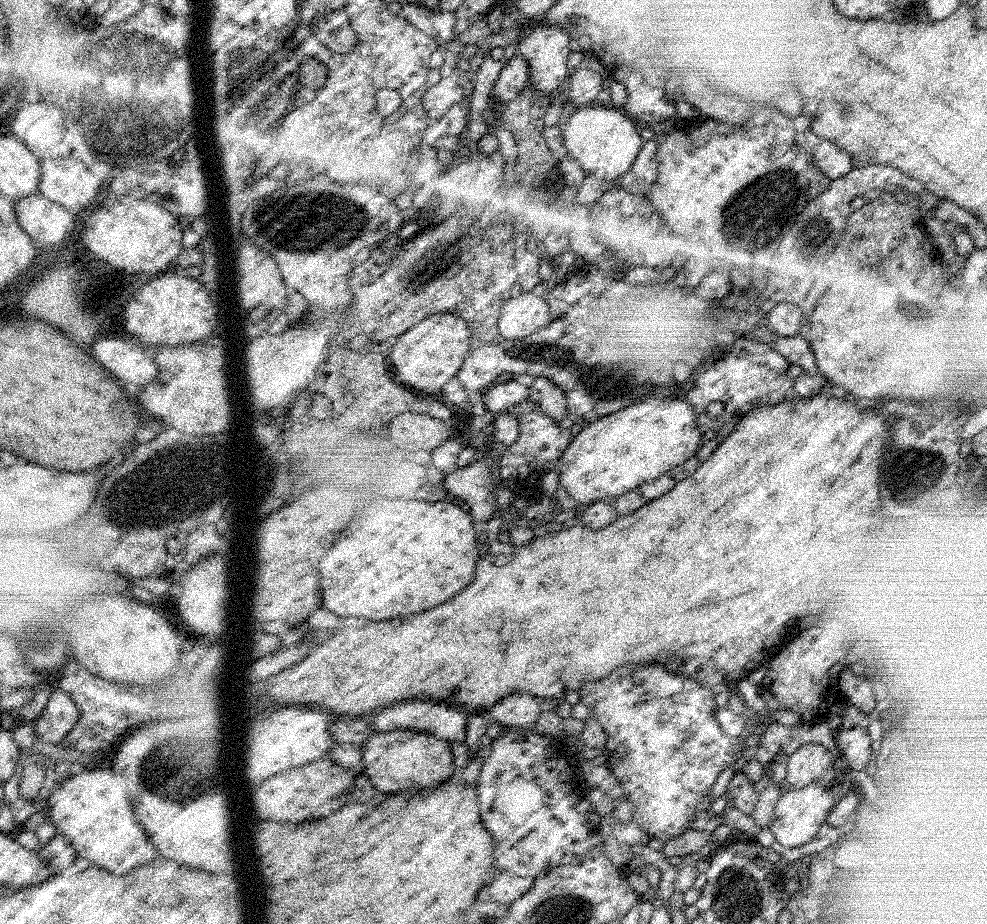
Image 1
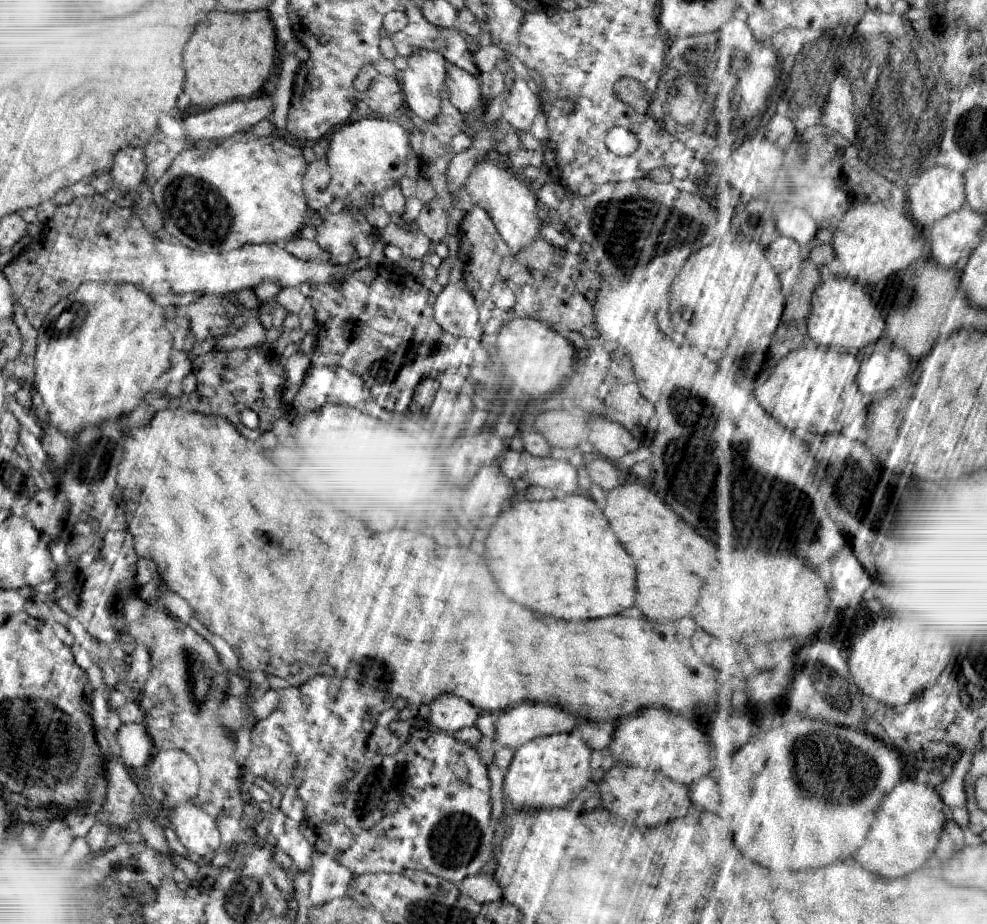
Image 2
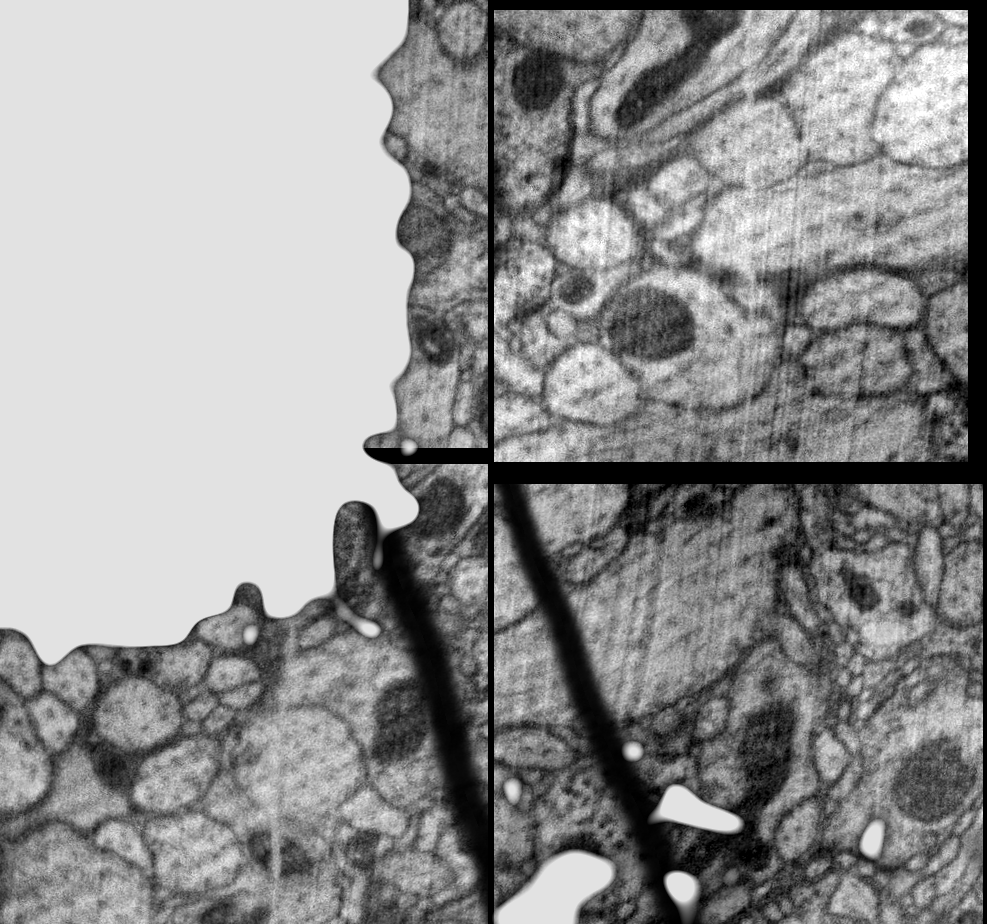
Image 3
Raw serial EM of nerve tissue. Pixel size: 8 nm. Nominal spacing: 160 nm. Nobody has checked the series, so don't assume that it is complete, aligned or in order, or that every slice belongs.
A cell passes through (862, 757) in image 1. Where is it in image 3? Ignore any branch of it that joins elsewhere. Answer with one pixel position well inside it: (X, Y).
(833, 759)

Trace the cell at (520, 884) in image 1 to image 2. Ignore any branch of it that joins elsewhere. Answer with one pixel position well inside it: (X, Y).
(481, 888)

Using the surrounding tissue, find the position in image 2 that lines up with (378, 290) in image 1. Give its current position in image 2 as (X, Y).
(588, 287)

